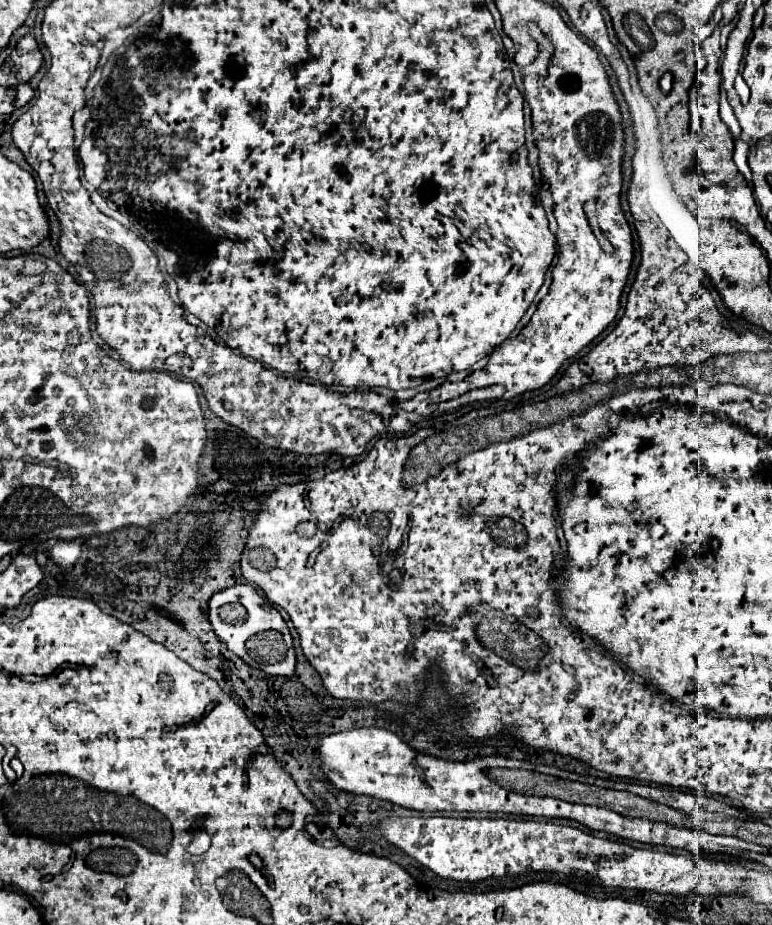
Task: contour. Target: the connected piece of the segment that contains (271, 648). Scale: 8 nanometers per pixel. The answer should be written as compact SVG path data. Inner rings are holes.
M233 585L229 589L223 589L223 591L215 593L209 601L209 621L215 629L215 633L219 635L219 639L225 641L229 651L239 655L247 665L251 665L255 669L259 667L267 675L291 677L295 673L297 653L295 653L295 645L293 645L293 637L289 633L289 627L283 621L281 613L267 599L263 599L253 587ZM231 601L239 601L247 609L247 613L249 613L247 621L243 625L237 625L237 627L215 627L215 617L219 613L219 607L225 605L225 603L231 603ZM265 631L277 631L277 633L265 633Z

